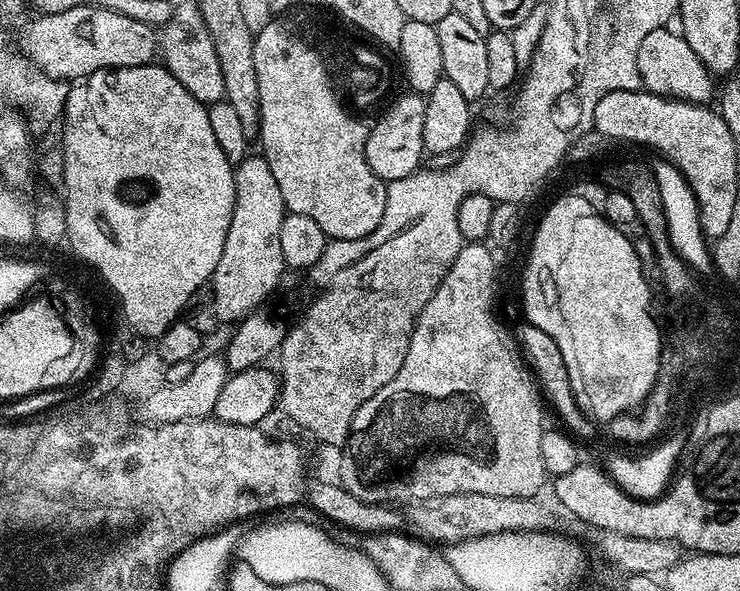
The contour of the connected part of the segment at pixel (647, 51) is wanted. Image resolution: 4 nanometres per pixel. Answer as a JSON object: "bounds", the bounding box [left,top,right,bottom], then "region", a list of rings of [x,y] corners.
{"bounds":[638,26,714,104],"region":[[[665,26],[658,30],[650,30],[638,46],[638,74],[640,83],[647,91],[656,96],[666,96],[674,100],[687,100],[690,104],[704,104],[712,96],[714,77],[708,67],[690,50],[683,35],[679,31],[671,32],[671,27]]]}

